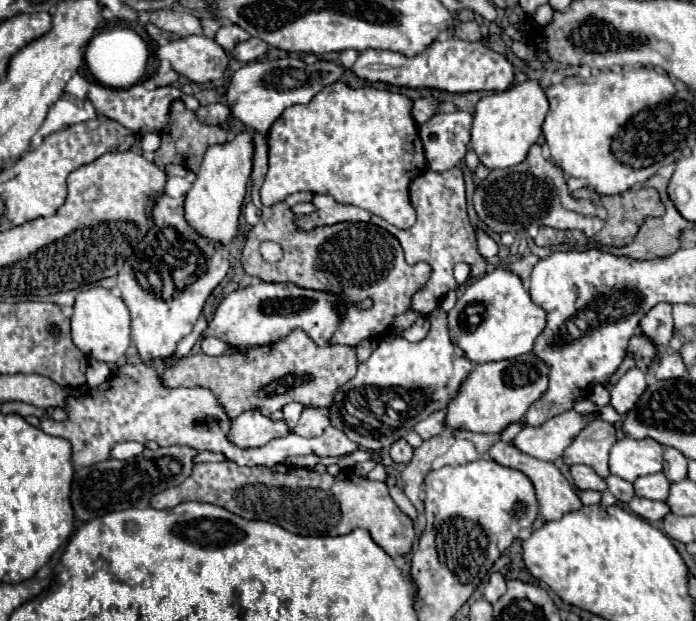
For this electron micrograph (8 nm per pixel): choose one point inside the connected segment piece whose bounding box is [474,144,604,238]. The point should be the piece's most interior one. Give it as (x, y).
(513, 198)

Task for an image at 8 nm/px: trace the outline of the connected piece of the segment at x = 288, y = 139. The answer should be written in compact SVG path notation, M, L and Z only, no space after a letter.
M334 82L334 84L328 84L324 86L308 104L294 104L290 108L286 108L282 112L282 116L272 124L270 132L268 132L268 148L270 148L270 168L268 168L268 174L266 174L266 180L260 188L260 196L262 196L262 204L264 206L274 206L278 202L282 202L284 198L288 198L290 194L294 192L314 192L314 194L332 194L338 202L342 204L354 204L354 206L360 206L380 218L384 218L386 222L398 226L398 228L410 228L414 222L416 222L416 212L410 204L410 198L408 198L408 186L410 182L420 176L424 170L426 170L426 158L424 158L424 150L422 150L422 142L420 142L420 136L418 136L418 128L416 128L416 122L412 118L412 100L398 94L398 92L390 92L390 90L376 90L376 88L370 88L370 86L364 86L364 88L350 88L342 82Z

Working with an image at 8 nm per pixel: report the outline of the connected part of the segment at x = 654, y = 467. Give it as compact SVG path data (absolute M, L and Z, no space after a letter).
M620 438L610 450L610 472L634 482L640 476L662 472L664 448L652 438Z

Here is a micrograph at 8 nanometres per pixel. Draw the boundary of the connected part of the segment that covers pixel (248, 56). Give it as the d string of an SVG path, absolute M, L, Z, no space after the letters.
M250 38L242 44L238 44L238 48L232 52L234 58L238 58L240 62L252 62L258 58L264 58L270 52L270 46L264 40L258 38Z

